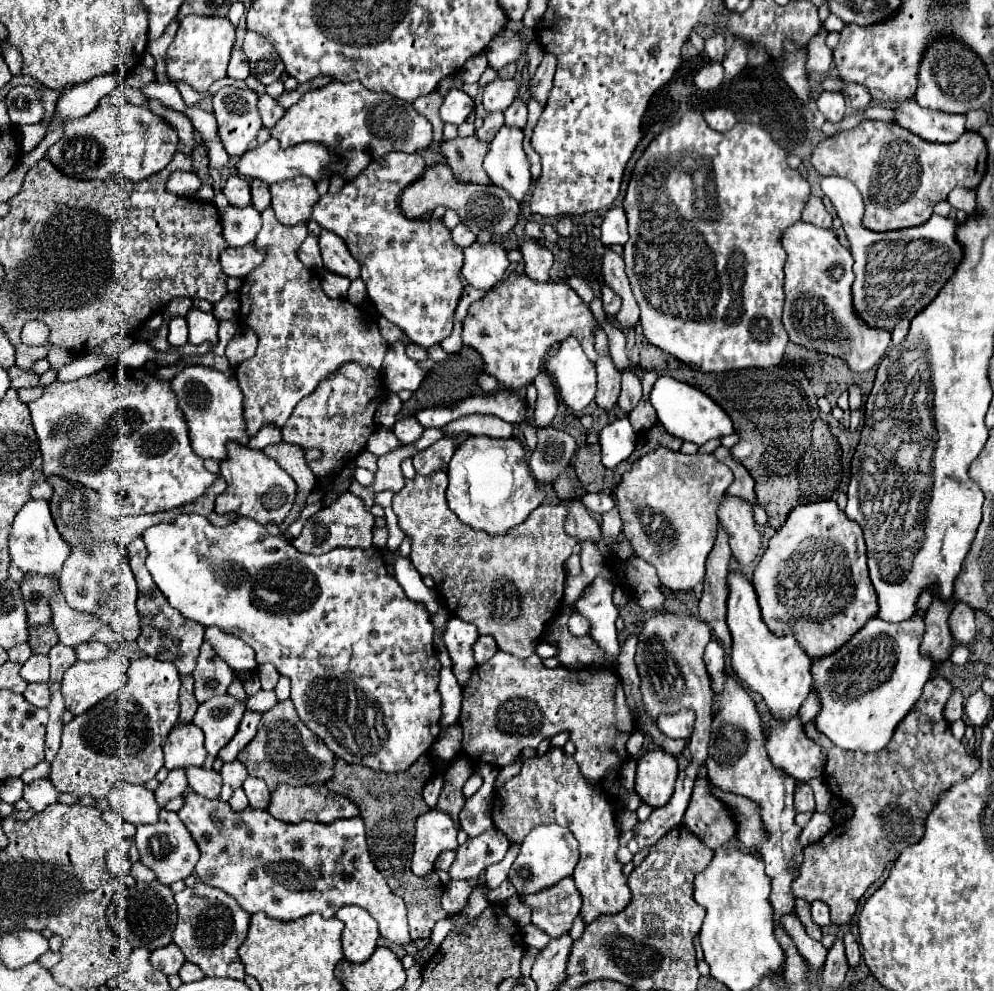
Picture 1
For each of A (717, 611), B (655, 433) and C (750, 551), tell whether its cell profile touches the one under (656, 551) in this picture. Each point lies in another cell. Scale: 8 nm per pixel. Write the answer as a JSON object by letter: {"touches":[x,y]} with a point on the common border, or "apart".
{"A":{"touches":[709,553]},"B":{"touches":[658,448]},"C":{"touches":[717,508]}}

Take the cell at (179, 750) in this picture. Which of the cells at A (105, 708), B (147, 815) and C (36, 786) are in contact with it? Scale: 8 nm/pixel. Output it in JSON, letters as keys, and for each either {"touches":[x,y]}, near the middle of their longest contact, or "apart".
{"A":{"touches":[164,742]},"B":"apart","C":"apart"}

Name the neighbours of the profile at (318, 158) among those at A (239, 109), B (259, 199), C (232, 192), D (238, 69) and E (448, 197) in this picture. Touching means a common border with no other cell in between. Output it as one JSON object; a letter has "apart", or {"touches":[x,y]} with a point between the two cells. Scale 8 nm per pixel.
{"A":{"touches":[245,151]},"B":{"touches":[260,180]},"C":{"touches":[241,176]},"D":"apart","E":"apart"}

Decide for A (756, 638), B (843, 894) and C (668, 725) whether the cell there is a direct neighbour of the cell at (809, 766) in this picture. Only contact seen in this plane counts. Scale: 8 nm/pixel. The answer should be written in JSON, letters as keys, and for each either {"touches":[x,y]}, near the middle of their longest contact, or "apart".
{"A":{"touches":[784,720]},"B":{"touches":[821,746]},"C":"apart"}

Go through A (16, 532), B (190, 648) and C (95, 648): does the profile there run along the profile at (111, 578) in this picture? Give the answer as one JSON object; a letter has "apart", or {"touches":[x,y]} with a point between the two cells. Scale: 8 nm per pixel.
{"A":{"touches":[64,562]},"B":{"touches":[137,597]},"C":"apart"}

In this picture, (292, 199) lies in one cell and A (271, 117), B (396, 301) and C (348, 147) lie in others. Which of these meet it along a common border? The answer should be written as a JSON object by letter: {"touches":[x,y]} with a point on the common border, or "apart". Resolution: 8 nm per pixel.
{"A":"apart","B":{"touches":[313,205]},"C":"apart"}

